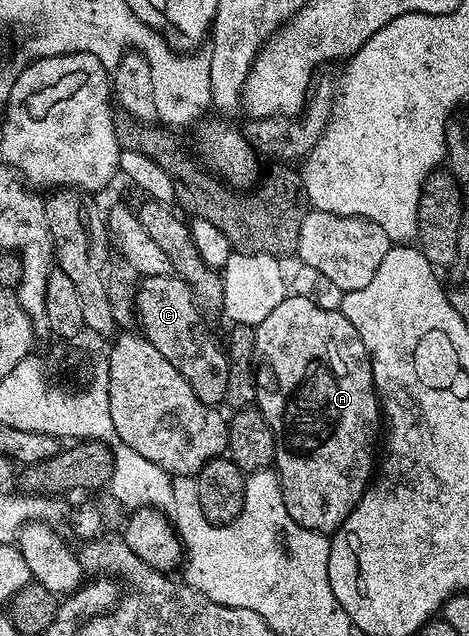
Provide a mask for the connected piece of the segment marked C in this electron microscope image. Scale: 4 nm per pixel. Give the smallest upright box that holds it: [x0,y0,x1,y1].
[138,273,230,406]

